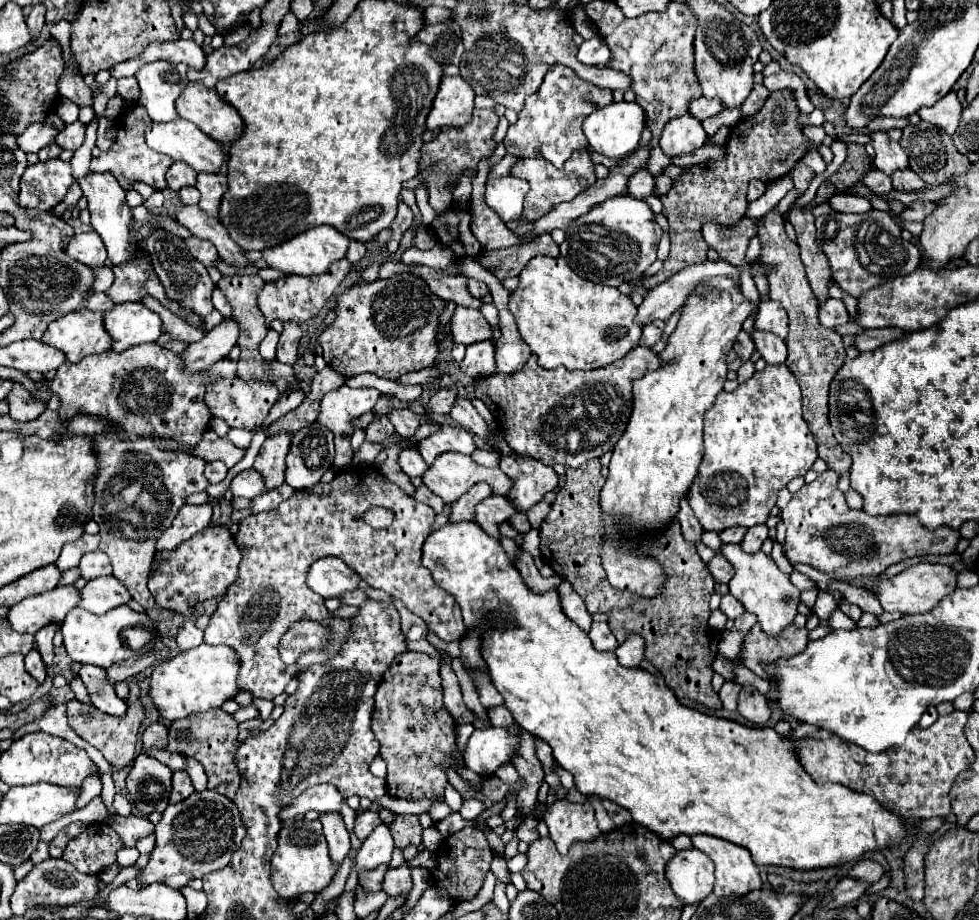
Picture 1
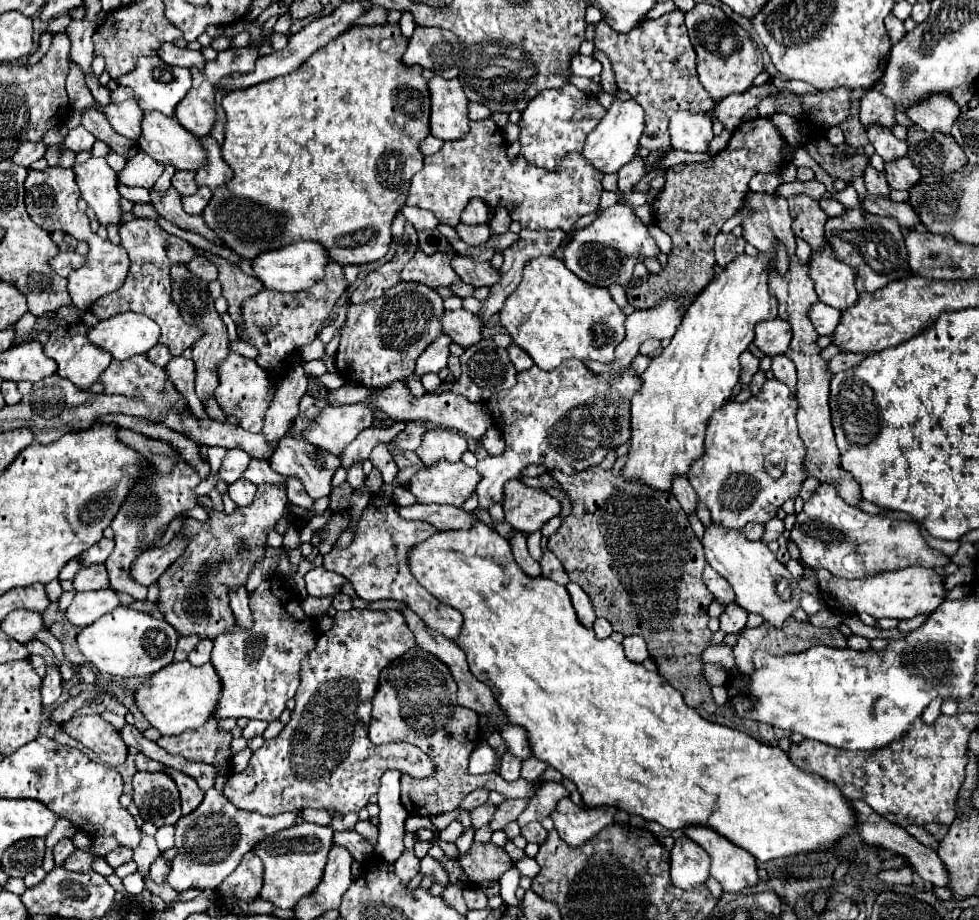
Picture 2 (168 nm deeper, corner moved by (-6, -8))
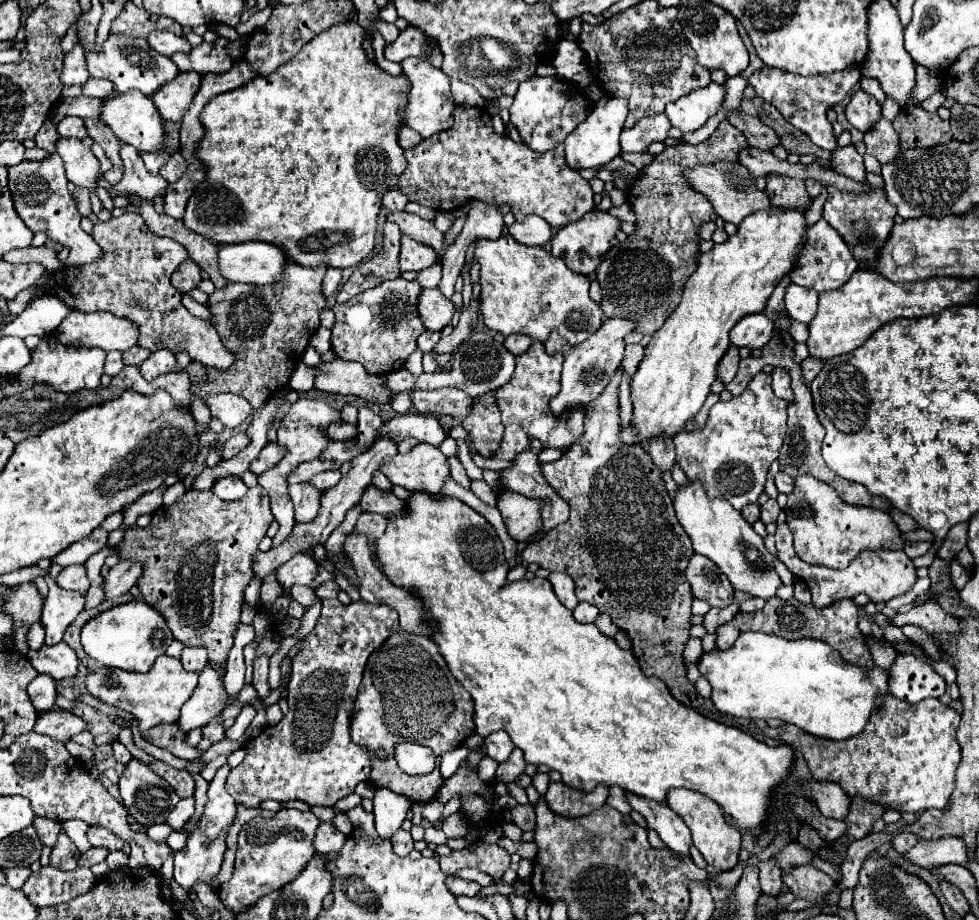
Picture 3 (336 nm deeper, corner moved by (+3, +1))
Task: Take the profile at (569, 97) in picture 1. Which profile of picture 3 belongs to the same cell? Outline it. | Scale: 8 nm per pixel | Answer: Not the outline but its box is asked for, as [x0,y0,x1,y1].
[509,76,591,152]

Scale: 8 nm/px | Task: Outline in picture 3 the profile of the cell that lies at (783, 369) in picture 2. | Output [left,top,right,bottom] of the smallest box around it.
[771,368,793,402]

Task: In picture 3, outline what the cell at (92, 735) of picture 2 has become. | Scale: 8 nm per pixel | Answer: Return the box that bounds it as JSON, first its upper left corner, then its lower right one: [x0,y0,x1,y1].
[33,710,87,742]

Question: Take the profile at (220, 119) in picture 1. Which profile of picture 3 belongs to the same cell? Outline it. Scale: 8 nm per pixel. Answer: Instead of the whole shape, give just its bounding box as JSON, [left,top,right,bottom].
[151,72,201,122]

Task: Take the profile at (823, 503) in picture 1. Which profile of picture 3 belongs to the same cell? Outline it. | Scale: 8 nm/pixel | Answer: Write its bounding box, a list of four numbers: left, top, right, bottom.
[787,474,903,568]

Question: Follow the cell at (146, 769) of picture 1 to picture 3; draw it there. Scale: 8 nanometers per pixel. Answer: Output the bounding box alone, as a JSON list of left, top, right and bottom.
[119,758,179,828]

